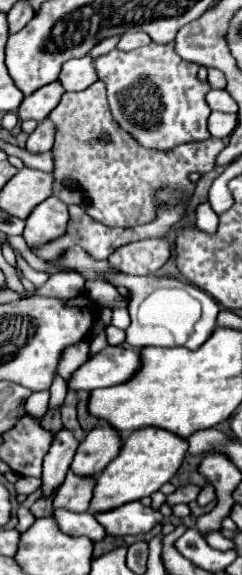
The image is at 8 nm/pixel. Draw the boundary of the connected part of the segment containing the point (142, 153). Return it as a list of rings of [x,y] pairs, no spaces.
[[[97,81],[89,89],[77,93],[65,93],[49,117],[57,125],[53,145],[53,195],[67,205],[79,205],[95,221],[109,227],[135,227],[155,219],[153,193],[163,187],[193,193],[195,185],[187,179],[187,175],[193,171],[201,175],[209,173],[215,167],[215,157],[225,147],[225,143],[217,137],[183,143],[171,151],[141,147],[113,119],[103,81]]]

